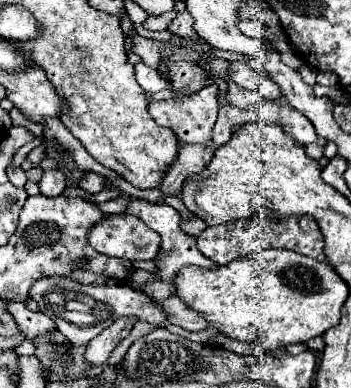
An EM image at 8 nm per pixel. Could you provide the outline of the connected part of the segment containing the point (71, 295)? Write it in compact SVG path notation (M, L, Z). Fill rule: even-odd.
M47 276L47 278L39 278L31 290L29 296L39 304L39 310L43 314L47 314L57 330L69 338L69 342L73 344L87 344L91 342L91 338L95 338L97 334L101 334L113 320L121 318L121 316L135 316L137 320L145 320L151 322L155 326L165 326L167 322L163 322L163 314L159 314L159 306L155 306L155 302L151 298L147 298L143 292L133 290L131 286L95 286L95 284L79 284L71 278L65 276ZM67 312L77 312L77 314L67 314ZM71 318L77 318L75 322L71 322Z

